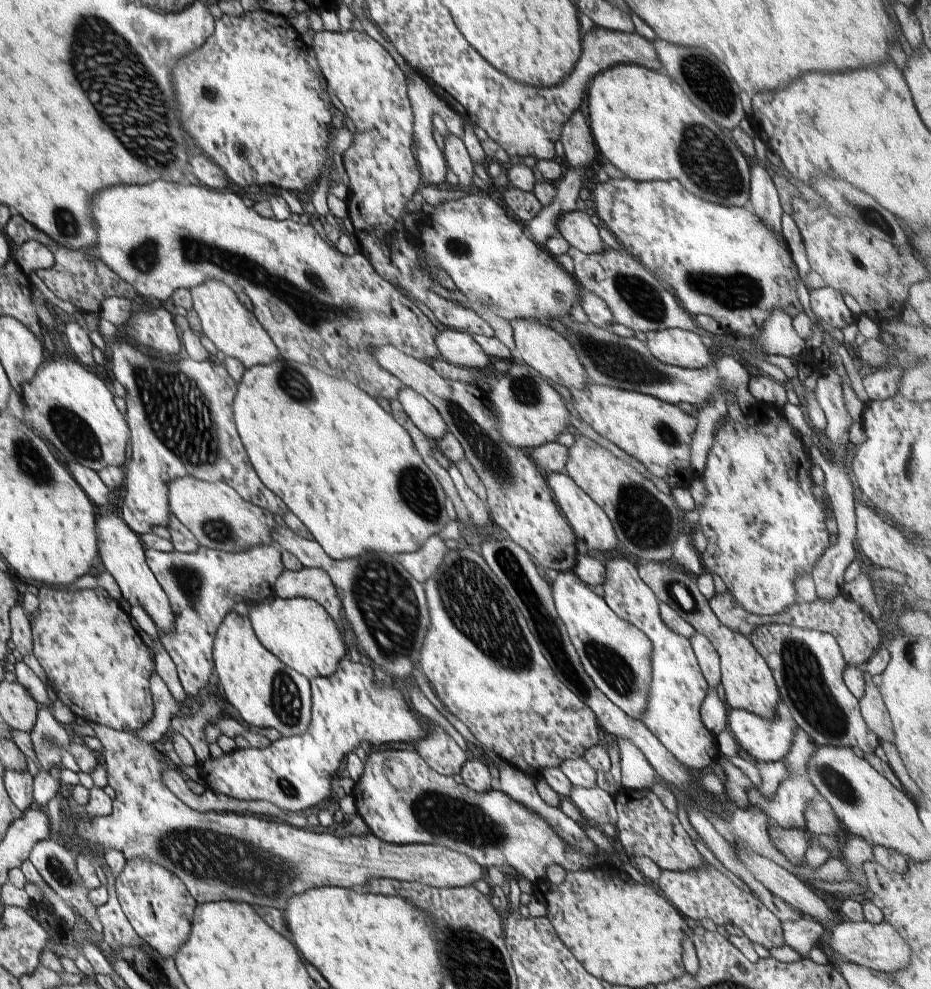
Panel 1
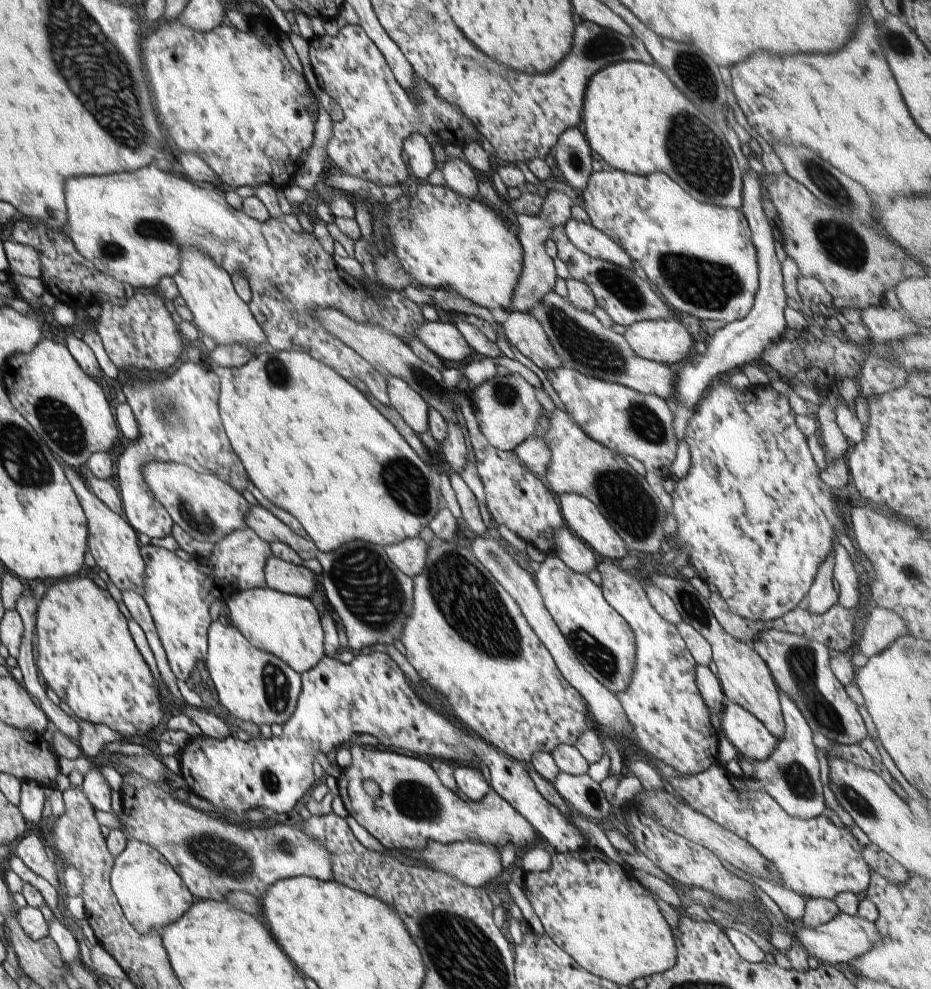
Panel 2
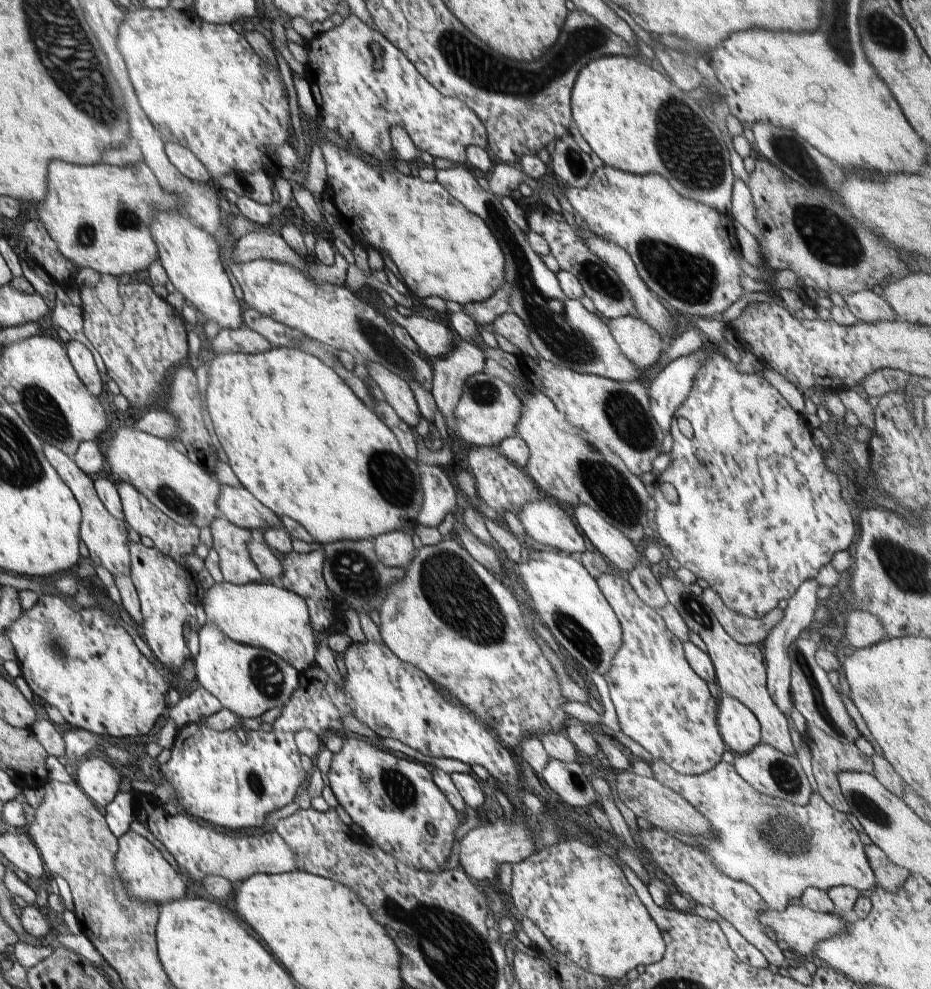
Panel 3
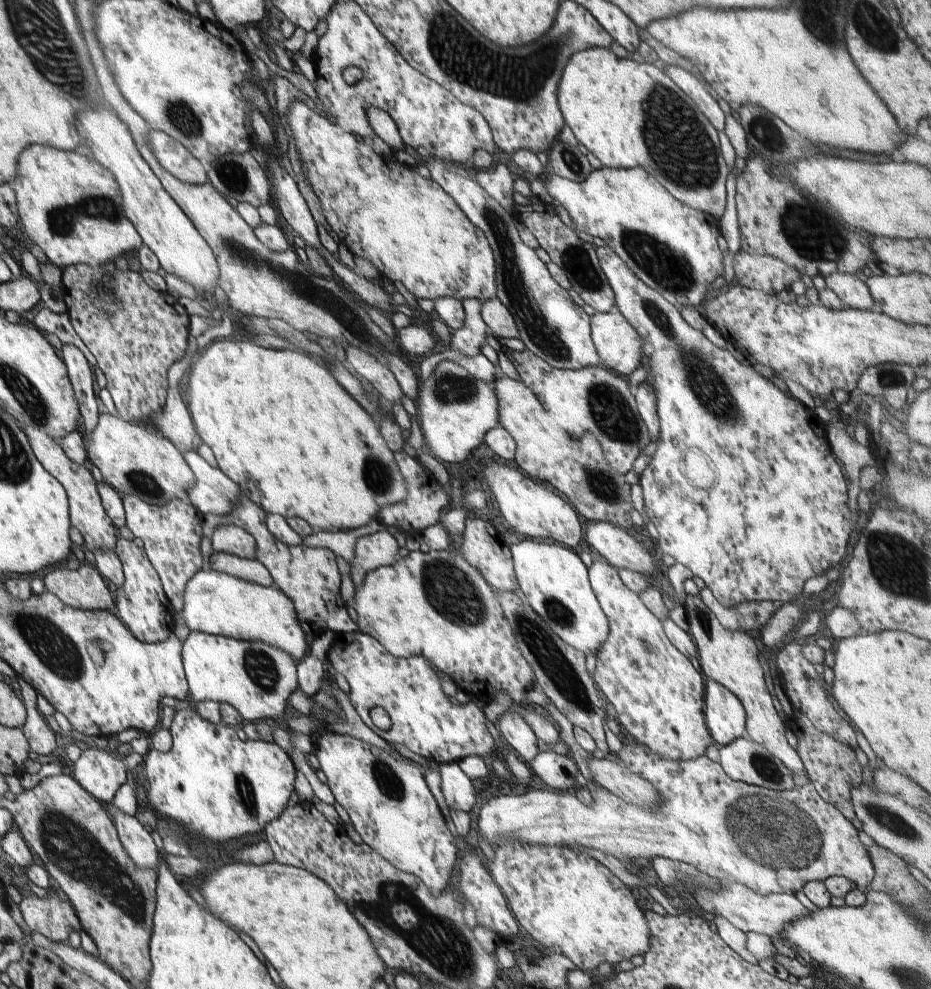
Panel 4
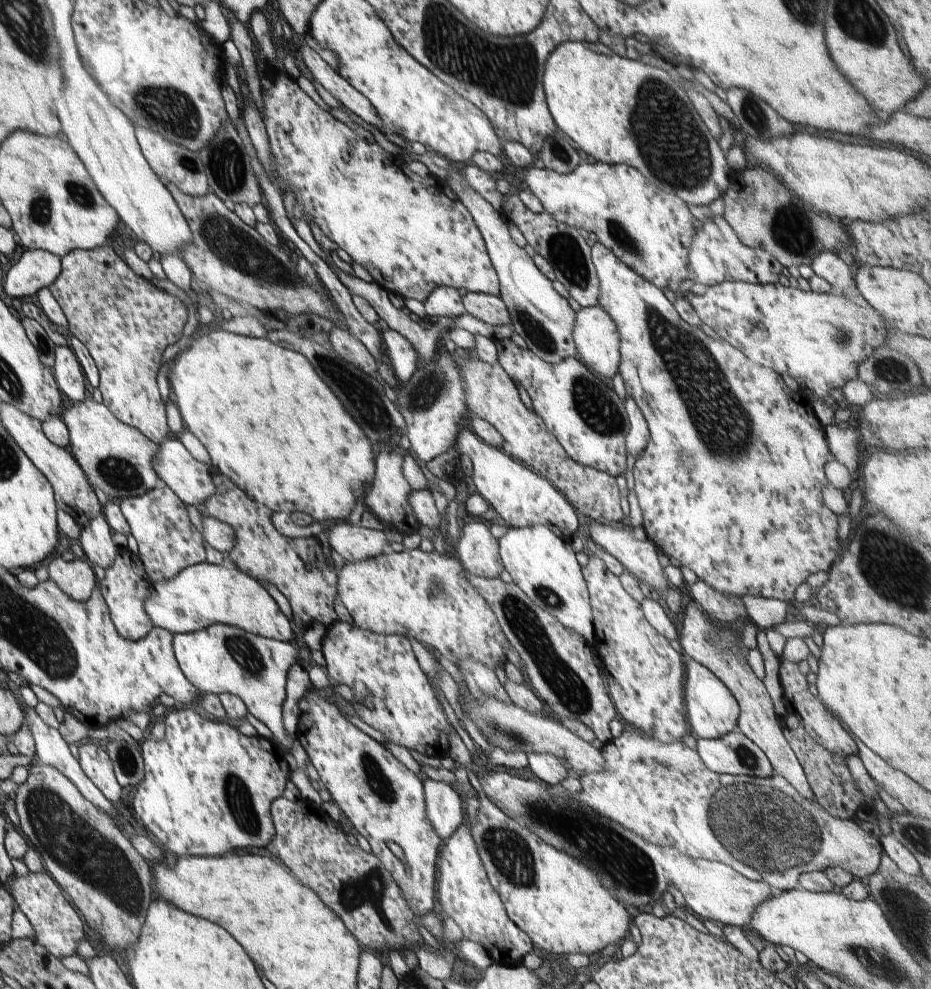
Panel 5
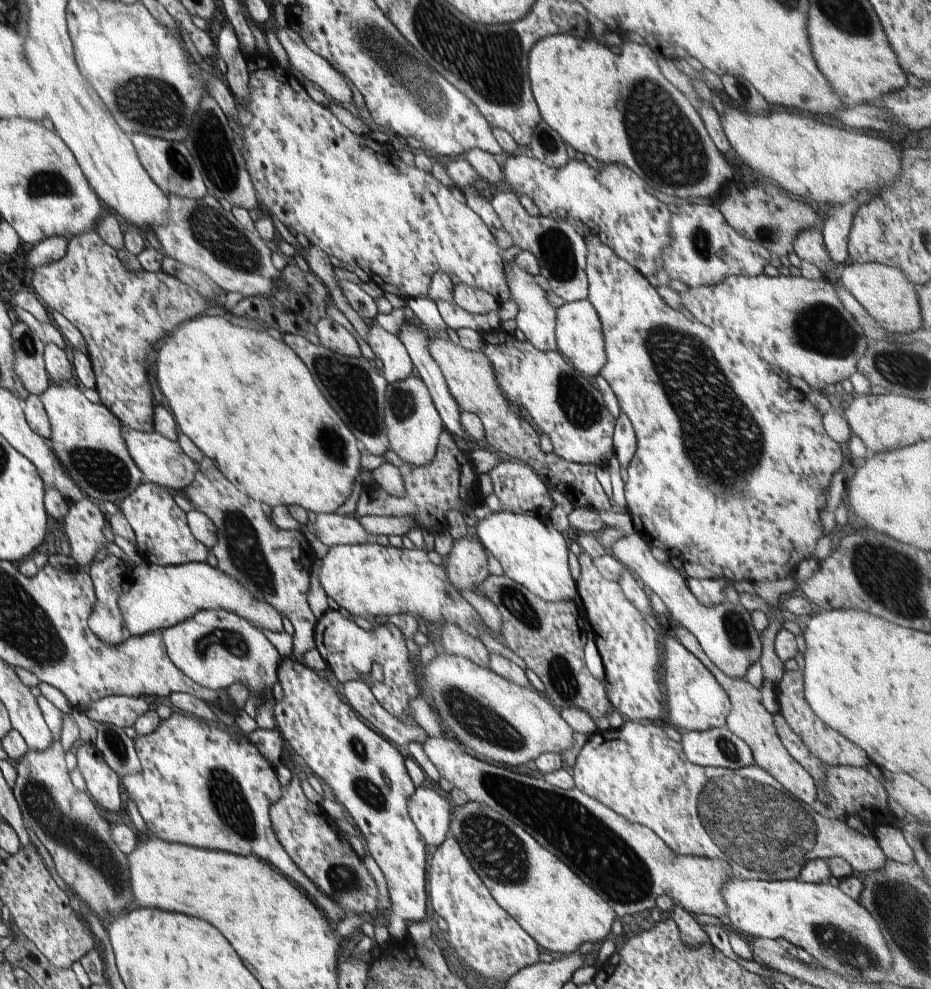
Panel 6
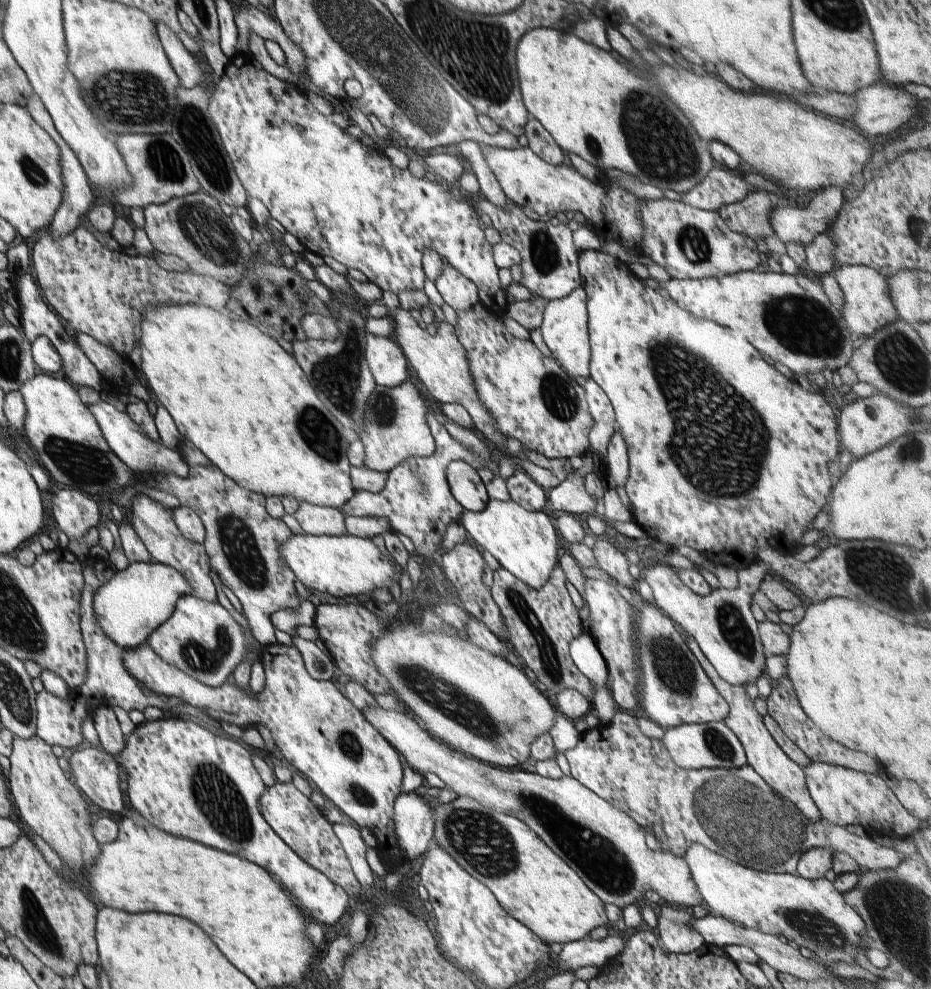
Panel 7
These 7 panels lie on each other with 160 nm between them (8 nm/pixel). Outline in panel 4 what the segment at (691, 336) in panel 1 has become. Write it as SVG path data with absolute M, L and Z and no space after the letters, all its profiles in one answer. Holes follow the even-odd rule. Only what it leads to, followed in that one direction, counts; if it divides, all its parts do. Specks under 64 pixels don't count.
M619 310L591 316L591 335L606 369L626 378L641 366L643 340Z

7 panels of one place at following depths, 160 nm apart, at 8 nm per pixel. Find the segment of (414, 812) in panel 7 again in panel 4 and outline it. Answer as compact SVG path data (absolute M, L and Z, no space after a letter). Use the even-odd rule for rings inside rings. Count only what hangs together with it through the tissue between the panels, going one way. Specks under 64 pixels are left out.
M458 762L441 763L441 789L447 806L467 813L481 804L472 780L460 769Z

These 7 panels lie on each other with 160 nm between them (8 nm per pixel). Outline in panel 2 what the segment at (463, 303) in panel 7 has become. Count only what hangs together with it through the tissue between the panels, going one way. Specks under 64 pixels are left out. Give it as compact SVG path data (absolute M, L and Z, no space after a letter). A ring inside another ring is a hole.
M530 311L527 313L510 312L502 328L510 344L518 348L524 356L530 358L544 372L564 367L562 359L544 332L545 328Z

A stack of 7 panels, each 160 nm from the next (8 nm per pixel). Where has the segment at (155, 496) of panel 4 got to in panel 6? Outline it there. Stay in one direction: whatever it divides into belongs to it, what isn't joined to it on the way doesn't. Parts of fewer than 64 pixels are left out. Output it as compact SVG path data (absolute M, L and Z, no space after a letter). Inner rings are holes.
M57 383L56 386L48 386L42 394L38 394L38 398L50 420L52 432L50 432L49 442L54 449L54 454L58 456L60 464L64 466L68 476L78 484L85 497L118 505L124 498L130 496L141 484L142 472L128 454L128 448L122 438L122 423L118 418L105 405L90 402L81 390L70 384Z

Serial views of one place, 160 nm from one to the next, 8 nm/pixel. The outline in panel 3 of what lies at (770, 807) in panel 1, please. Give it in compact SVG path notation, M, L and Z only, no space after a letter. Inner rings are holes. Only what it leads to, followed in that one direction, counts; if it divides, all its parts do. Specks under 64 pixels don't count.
M816 578L812 580L809 579L805 584L802 584L800 588L794 592L794 596L782 604L784 609L784 616L782 616L782 620L780 620L780 622L772 628L771 632L768 632L766 640L764 640L761 645L762 654L765 660L767 690L772 698L772 701L776 704L776 706L778 706L778 708L780 708L780 710L782 710L784 715L790 715L792 710L794 710L792 694L790 694L790 644L795 642L804 630L813 629L816 624L818 620L817 611L820 604L818 602L818 589L820 587L821 586L818 586L818 582L816 582ZM759 743L750 752L734 754L734 762L731 765L744 782L748 782L753 789L761 794L777 797L799 806L810 804L810 796L813 792L812 784L804 773L797 756L782 754L768 745Z

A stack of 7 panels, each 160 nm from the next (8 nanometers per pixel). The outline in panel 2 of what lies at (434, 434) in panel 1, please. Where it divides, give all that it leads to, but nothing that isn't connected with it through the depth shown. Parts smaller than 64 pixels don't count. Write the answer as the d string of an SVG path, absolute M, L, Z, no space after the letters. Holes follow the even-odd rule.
M386 376L390 405L404 417L414 432L429 430L429 404L405 380Z

